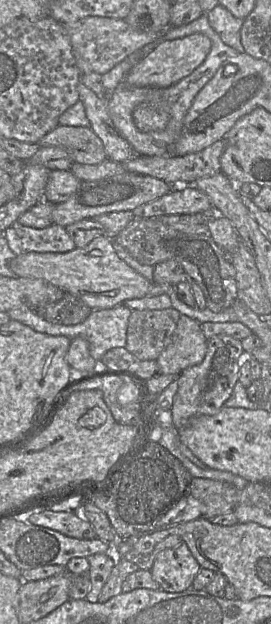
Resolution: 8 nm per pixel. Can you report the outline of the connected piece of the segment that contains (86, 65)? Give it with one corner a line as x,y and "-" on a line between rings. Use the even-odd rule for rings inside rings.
88,16
65,27
80,77
81,74
92,72
100,75
107,73
129,55
157,40
163,34
163,32
140,32
132,28
124,19
99,16

